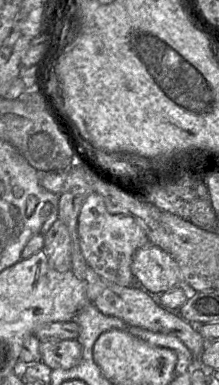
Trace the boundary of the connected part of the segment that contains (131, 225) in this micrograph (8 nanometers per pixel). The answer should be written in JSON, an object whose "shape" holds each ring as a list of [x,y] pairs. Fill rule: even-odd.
{"shape":[[[93,192],[81,207],[78,217],[78,235],[81,251],[87,264],[99,276],[120,286],[136,284],[131,271],[132,259],[135,252],[149,241],[144,229],[134,218],[109,213],[102,196]]]}

